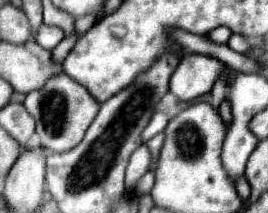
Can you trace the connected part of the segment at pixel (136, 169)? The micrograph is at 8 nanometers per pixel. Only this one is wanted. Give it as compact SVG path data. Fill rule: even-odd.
M143 144L143 146L139 146L139 148L131 154L131 160L129 160L127 178L125 178L125 184L127 184L129 190L133 190L133 186L137 184L137 180L149 170L149 164L151 164L151 152L149 152L149 148Z

